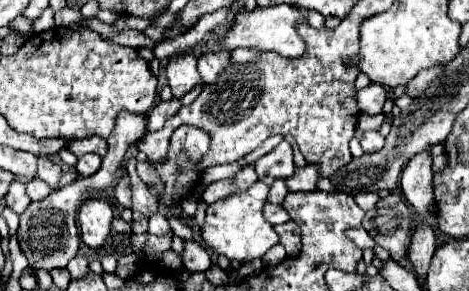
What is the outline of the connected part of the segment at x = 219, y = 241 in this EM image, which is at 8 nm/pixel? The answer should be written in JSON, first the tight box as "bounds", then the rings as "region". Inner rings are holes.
{"bounds":[200,180,278,262],"region":[[[258,180],[246,192],[238,192],[210,204],[206,210],[206,220],[200,228],[204,244],[216,254],[226,256],[228,260],[250,262],[254,258],[262,258],[274,244],[278,244],[278,234],[262,218],[262,206],[266,204],[266,196],[268,196],[268,186]]]}

